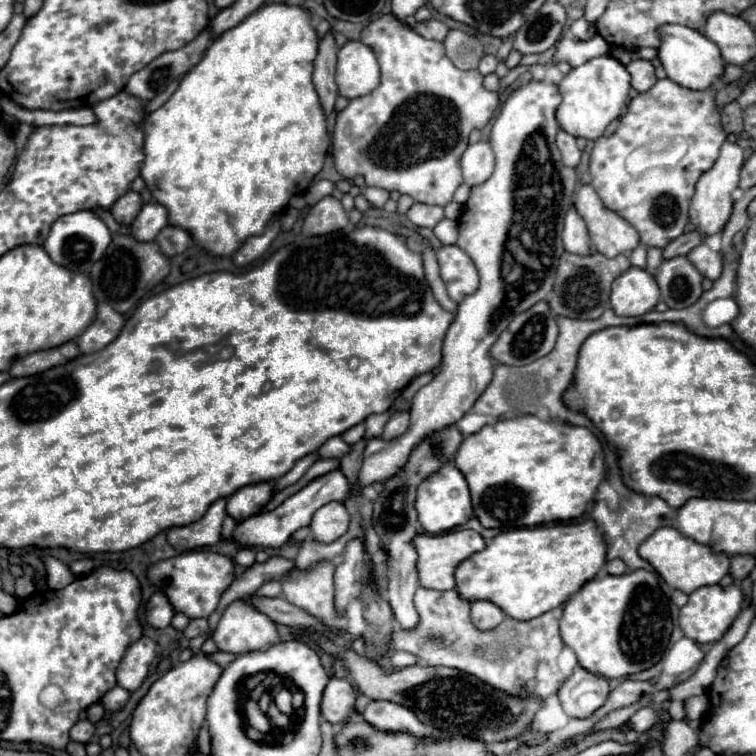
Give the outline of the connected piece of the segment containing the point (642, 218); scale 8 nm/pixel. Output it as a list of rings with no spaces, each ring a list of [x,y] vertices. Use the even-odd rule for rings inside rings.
[[[658,79],[652,89],[638,93],[628,105],[628,113],[620,119],[618,129],[610,137],[594,141],[588,171],[592,175],[592,187],[604,199],[604,205],[628,219],[640,233],[640,241],[648,247],[664,249],[670,241],[680,237],[688,227],[688,205],[696,179],[712,167],[720,153],[726,133],[722,129],[722,111],[716,105],[716,87],[704,91],[692,91],[672,83],[670,79]]]

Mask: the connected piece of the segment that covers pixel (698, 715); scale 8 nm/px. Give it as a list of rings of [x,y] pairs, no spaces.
[[[696,695],[696,697],[690,697],[684,701],[684,707],[686,707],[686,717],[688,719],[702,719],[708,711],[708,695]]]

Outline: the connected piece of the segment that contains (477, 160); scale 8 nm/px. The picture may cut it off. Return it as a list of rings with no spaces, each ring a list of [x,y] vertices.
[[[478,141],[468,145],[468,149],[460,159],[460,165],[462,165],[464,183],[468,183],[470,187],[474,187],[476,183],[484,183],[484,179],[492,175],[492,167],[494,167],[494,153],[490,143]]]

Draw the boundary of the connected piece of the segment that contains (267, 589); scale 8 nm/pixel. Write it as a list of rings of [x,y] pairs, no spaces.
[[[276,579],[272,581],[266,581],[258,591],[256,595],[262,595],[262,597],[278,597],[280,595],[280,583]]]

